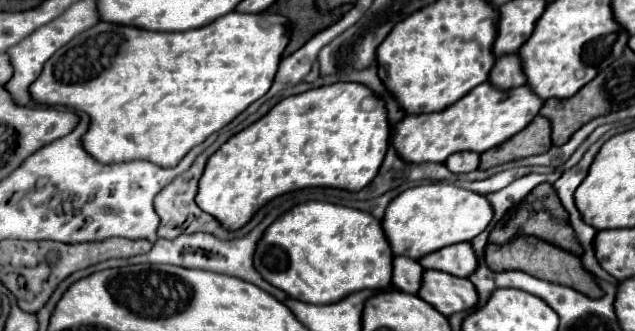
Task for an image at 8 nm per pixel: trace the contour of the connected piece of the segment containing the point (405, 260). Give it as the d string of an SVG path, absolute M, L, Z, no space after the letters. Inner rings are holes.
M394 257L392 259L392 285L404 293L416 293L422 279L422 265L412 261L410 257Z

